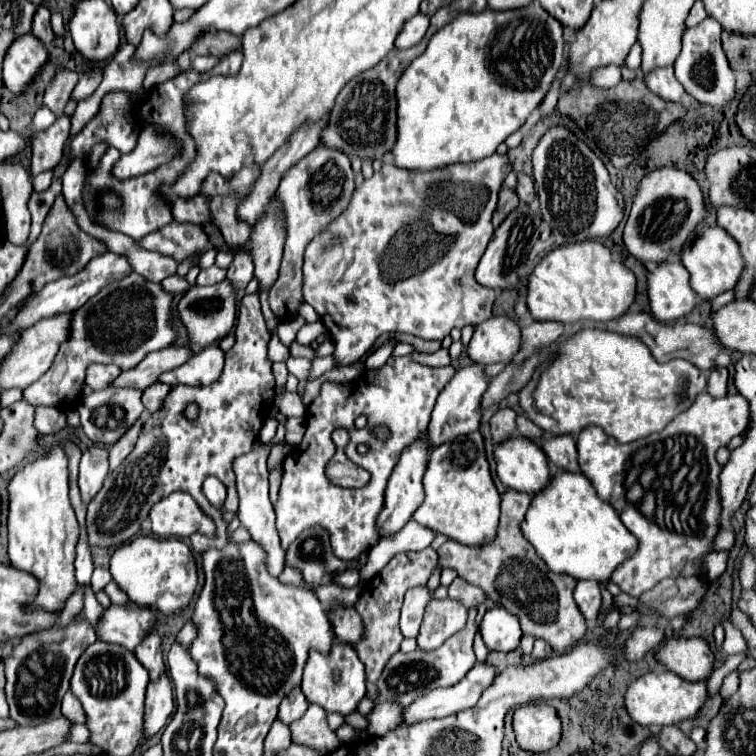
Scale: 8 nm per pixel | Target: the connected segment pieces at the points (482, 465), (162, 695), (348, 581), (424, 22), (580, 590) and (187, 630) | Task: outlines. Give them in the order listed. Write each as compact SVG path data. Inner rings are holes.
M471 432L463 438L433 448L423 478L423 486L425 486L425 500L413 514L413 518L421 526L445 534L447 538L467 546L479 546L495 538L501 496L489 472L481 432Z
M167 672L147 686L147 700L145 700L145 732L149 736L157 734L165 724L167 718L173 714L173 686Z
M355 568L345 570L345 572L337 574L337 578L333 578L333 582L343 588L355 588L355 586L359 586L359 570L355 570Z
M419 12L417 16L413 16L413 18L403 26L403 32L397 36L395 46L397 46L397 48L409 48L409 46L413 46L417 40L423 38L427 26L429 26L429 16Z
M577 582L575 586L575 602L579 606L579 610L583 612L583 616L593 622L599 616L599 608L601 608L601 588L599 582Z
M189 621L180 630L176 639L180 644L183 644L183 646L189 648L191 642L196 638L196 636L197 636L197 629L194 626L194 624L191 621Z

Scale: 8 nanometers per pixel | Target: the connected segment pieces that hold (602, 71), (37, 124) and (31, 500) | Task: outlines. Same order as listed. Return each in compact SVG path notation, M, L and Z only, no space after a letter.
M605 66L605 68L599 68L591 74L591 84L595 88L611 88L611 86L617 86L617 82L621 82L621 70L619 66Z
M41 106L41 108L35 112L35 118L33 118L33 132L49 128L55 120L57 120L57 116L55 116L47 106Z
M51 444L45 456L39 456L17 470L7 486L9 492L9 558L11 566L33 574L39 582L37 602L33 606L61 612L67 598L77 588L75 582L75 544L79 540L79 522L69 502L67 454L59 444Z

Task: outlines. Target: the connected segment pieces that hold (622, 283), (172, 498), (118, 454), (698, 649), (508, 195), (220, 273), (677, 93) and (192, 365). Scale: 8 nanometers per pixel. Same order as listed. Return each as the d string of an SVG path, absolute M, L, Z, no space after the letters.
M575 242L565 244L555 250L551 250L531 272L529 276L529 294L527 294L527 306L535 320L557 320L563 324L573 324L579 320L593 320L593 322L609 322L621 318L629 306L635 302L635 276L629 268L623 266L619 258L613 258L611 252L595 242Z
M173 492L157 502L149 514L151 530L159 538L187 538L193 532L215 534L215 524L187 492Z
M139 418L139 420L123 434L123 438L119 438L119 442L115 442L115 444L109 448L111 470L115 470L115 468L125 460L125 456L129 456L129 452L133 450L135 442L137 442L137 436L139 436L139 432L141 432L141 426L143 426L143 418Z
M669 638L659 648L657 660L689 682L707 682L715 656L703 638Z
M503 188L503 190L499 192L499 204L497 204L497 210L495 210L495 214L493 214L493 226L497 228L497 226L503 222L503 218L507 218L509 210L517 208L517 204L519 204L519 198L517 198L515 190L505 190L505 188Z
M219 266L205 268L205 270L201 270L201 274L197 276L197 284L199 284L199 286L209 286L209 284L223 282L223 280L225 280L225 272L227 272L227 270L223 270L223 268L219 268Z
M673 66L651 70L649 74L643 74L643 78L645 78L645 84L649 86L649 90L655 92L657 96L661 96L663 100L677 102L685 94L685 88L677 82L677 78L673 74Z
M209 346L201 354L191 356L189 362L167 370L159 376L159 382L169 386L187 384L187 386L209 386L213 384L225 366L225 352L219 346Z

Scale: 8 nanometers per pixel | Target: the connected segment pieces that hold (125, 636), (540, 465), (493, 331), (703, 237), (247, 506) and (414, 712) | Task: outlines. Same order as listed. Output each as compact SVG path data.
M133 602L131 606L109 606L95 626L99 640L125 646L127 650L135 650L151 630L155 630L153 610Z
M517 436L495 448L499 480L517 492L537 494L551 482L551 468L541 446L529 438Z
M491 316L487 322L475 326L473 338L467 346L467 354L475 364L487 366L487 364L495 364L495 362L511 362L513 356L517 354L521 346L521 328L517 322L513 322L507 316Z
M711 226L705 228L697 240L683 250L681 256L683 266L689 270L691 274L691 288L703 298L703 300L713 300L715 296L733 290L737 286L737 280L745 268L745 260L739 252L739 244L725 234L725 230L721 230L719 226Z
M271 444L263 446L261 450L251 450L241 458L235 458L235 476L237 476L237 492L239 492L239 512L237 518L249 530L251 538L255 538L267 552L267 568L269 574L278 577L283 572L285 564L285 551L281 547L280 538L277 536L276 515L273 504L269 500L269 472L267 472L267 456Z
M475 664L461 682L453 684L451 688L431 690L431 694L425 694L425 698L417 698L417 702L405 706L401 712L401 726L409 726L411 722L423 722L431 718L443 718L469 706L475 706L477 698L481 696L485 686L493 682L493 678L493 666Z

